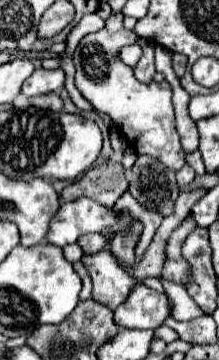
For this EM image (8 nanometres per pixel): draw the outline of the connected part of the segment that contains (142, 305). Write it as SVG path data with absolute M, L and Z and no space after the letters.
M137 285L125 303L113 311L113 321L123 329L157 329L167 315L167 297L147 285Z

